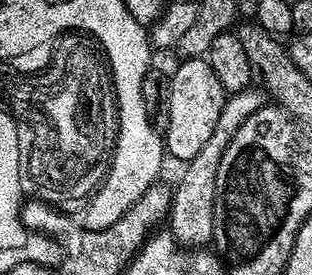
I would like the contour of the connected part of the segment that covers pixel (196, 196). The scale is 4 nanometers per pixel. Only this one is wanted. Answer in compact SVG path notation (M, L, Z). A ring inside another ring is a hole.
M254 87L229 94L225 98L222 114L218 117L213 136L206 141L201 152L196 157L187 160L183 166L185 169L173 188L168 218L168 230L181 247L198 249L208 245L207 242L211 239L214 231L214 217L216 218L218 209L216 181L222 155L229 147L229 141L231 141L233 134L241 128L242 122L246 121L246 117L252 116L258 109L265 106L265 103L265 94Z

